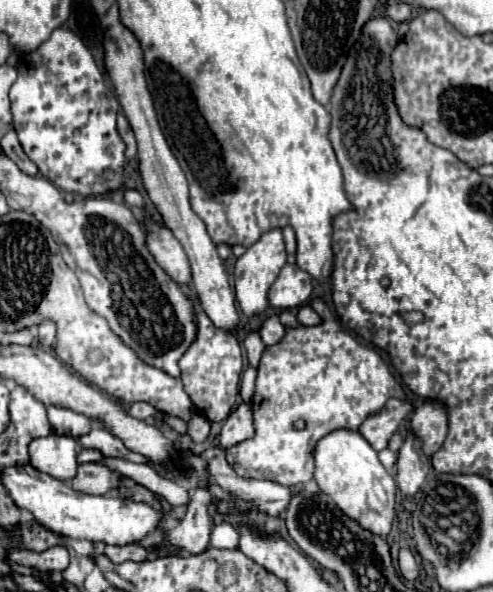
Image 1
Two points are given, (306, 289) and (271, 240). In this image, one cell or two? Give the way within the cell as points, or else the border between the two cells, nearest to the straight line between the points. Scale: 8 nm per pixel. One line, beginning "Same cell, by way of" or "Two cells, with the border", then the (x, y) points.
Two cells, with the border (269, 306), (268, 291), (270, 290), (272, 283), (274, 283), (274, 281), (278, 278), (278, 275), (280, 274), (282, 267), (285, 267), (287, 264)

